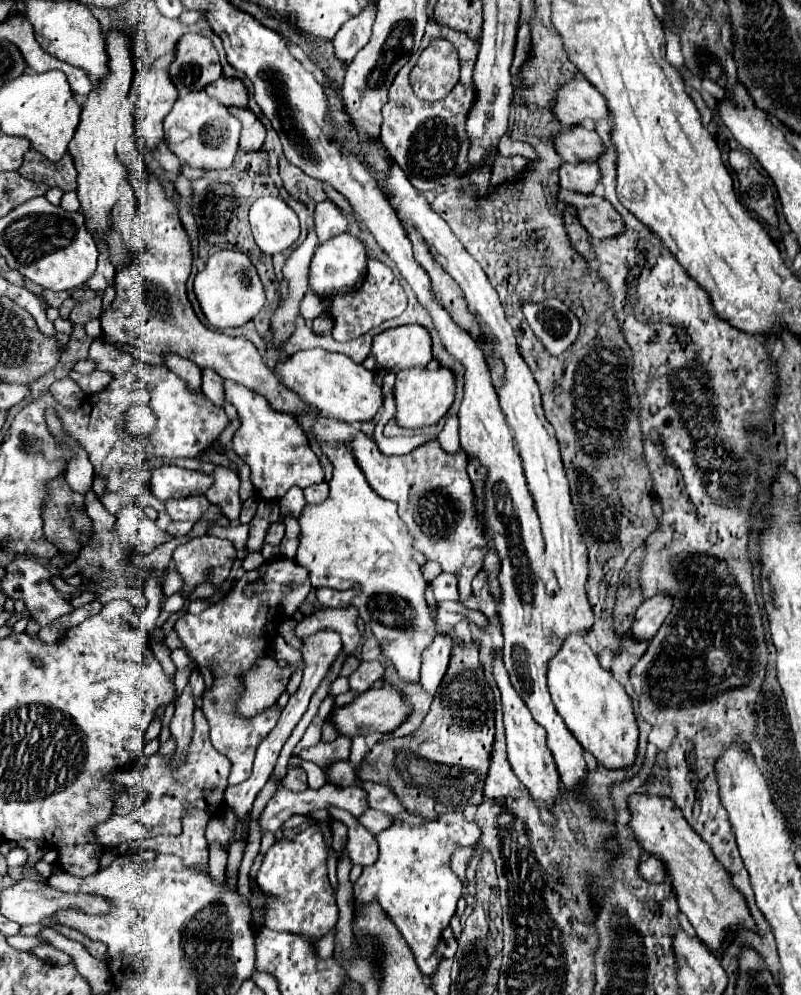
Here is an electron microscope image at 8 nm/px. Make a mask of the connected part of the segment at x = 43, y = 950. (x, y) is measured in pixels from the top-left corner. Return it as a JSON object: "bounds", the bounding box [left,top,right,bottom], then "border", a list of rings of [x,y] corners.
{"bounds":[31,945,71,965],"border":[[[39,945],[39,947],[31,949],[31,953],[35,953],[37,957],[43,957],[43,961],[49,961],[53,965],[67,965],[67,963],[71,963],[71,957],[67,953],[61,953],[59,949],[55,949],[51,945]]]}

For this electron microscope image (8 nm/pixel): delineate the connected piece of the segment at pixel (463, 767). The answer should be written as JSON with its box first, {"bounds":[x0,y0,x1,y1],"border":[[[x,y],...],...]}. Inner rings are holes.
{"bounds":[357,641,495,819],"border":[[[475,641],[457,645],[451,651],[449,669],[437,687],[423,725],[413,735],[379,741],[365,755],[357,769],[357,777],[361,781],[387,785],[409,813],[425,819],[437,819],[441,813],[479,805],[483,801],[483,787],[495,741],[495,699],[483,675],[479,645]],[[411,761],[419,761],[419,767],[411,767]],[[445,767],[451,769],[453,777]]]}

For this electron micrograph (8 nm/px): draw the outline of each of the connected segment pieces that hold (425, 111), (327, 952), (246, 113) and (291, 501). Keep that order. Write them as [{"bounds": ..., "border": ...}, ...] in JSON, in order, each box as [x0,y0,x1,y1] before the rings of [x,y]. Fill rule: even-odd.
[{"bounds":[381,23,499,191],"border":[[[429,23],[427,31],[423,35],[419,51],[407,61],[407,65],[397,73],[391,89],[389,89],[389,101],[383,107],[383,127],[381,127],[381,141],[385,143],[389,155],[393,161],[403,169],[407,179],[417,191],[431,191],[433,185],[447,185],[449,181],[457,177],[469,175],[475,167],[483,165],[493,165],[493,159],[499,155],[497,149],[487,153],[477,165],[473,165],[467,159],[467,151],[471,145],[471,139],[465,129],[465,121],[469,117],[469,111],[475,103],[475,83],[473,83],[473,69],[475,69],[475,59],[477,59],[477,39],[471,39],[467,33],[459,33],[447,27],[441,27],[437,23]],[[435,37],[445,37],[449,39],[457,51],[459,51],[459,61],[461,61],[461,79],[453,87],[453,91],[439,101],[421,101],[411,85],[409,85],[409,73],[413,65],[419,59],[419,53],[433,41]]]},{"bounds":[317,927,335,959],"border":[[[333,927],[325,936],[317,942],[317,954],[322,959],[328,959],[333,956],[335,940],[335,927]]]},{"bounds":[231,107,265,151],"border":[[[231,107],[231,113],[235,113],[235,117],[239,117],[239,121],[243,123],[241,149],[243,151],[259,151],[263,141],[265,141],[265,127],[263,127],[263,123],[247,107],[243,107],[243,109]]]},{"bounds":[279,487,306,519],"border":[[[291,487],[287,491],[287,495],[279,500],[280,516],[284,518],[287,515],[291,515],[297,519],[305,505],[306,500],[303,491],[299,487]]]}]

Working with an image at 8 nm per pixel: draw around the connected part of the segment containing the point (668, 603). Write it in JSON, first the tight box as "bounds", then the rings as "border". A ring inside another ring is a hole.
{"bounds":[633,593,673,639],"border":[[[663,593],[647,599],[637,609],[637,615],[633,621],[633,635],[637,639],[651,639],[659,631],[659,627],[667,619],[667,615],[671,613],[671,607],[673,607],[671,597],[667,597]]]}

